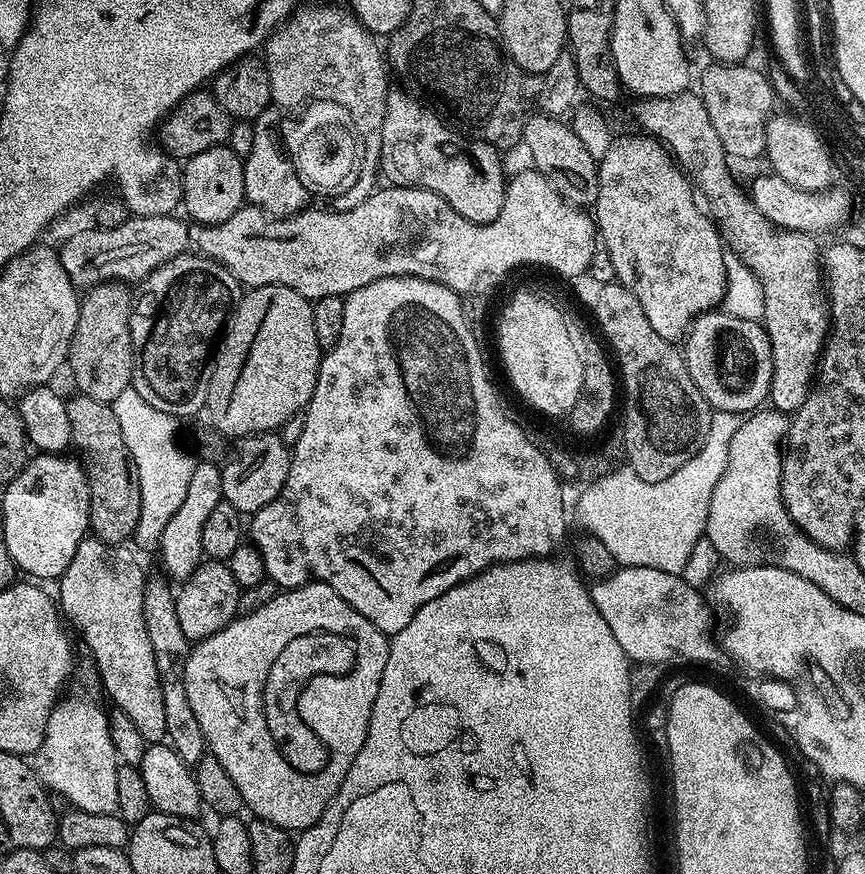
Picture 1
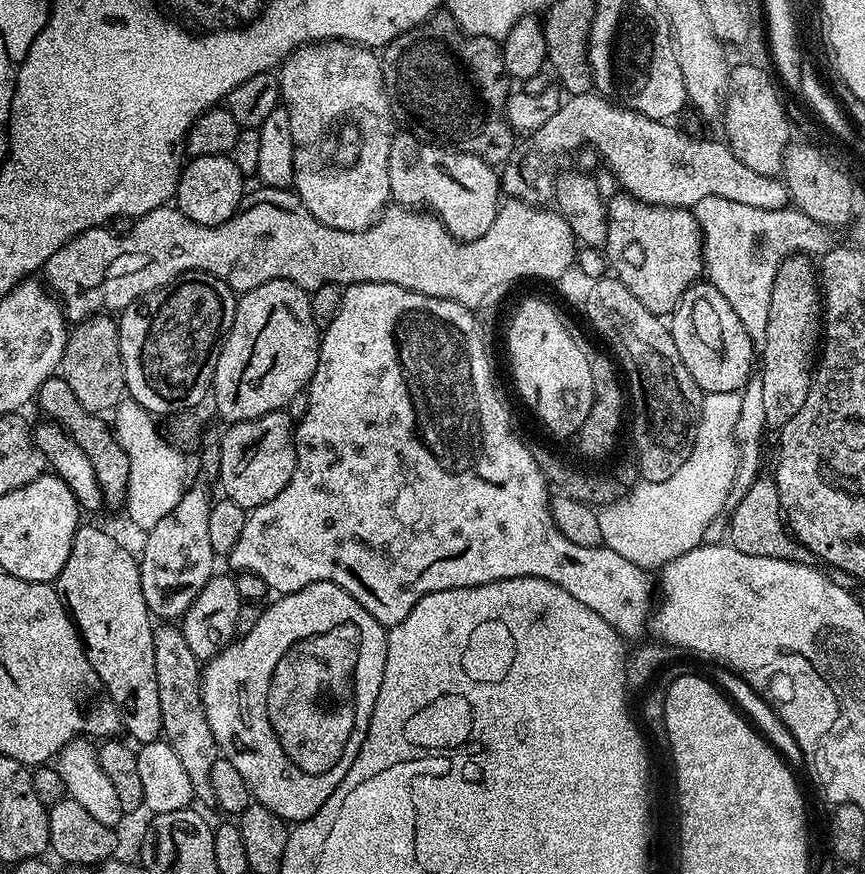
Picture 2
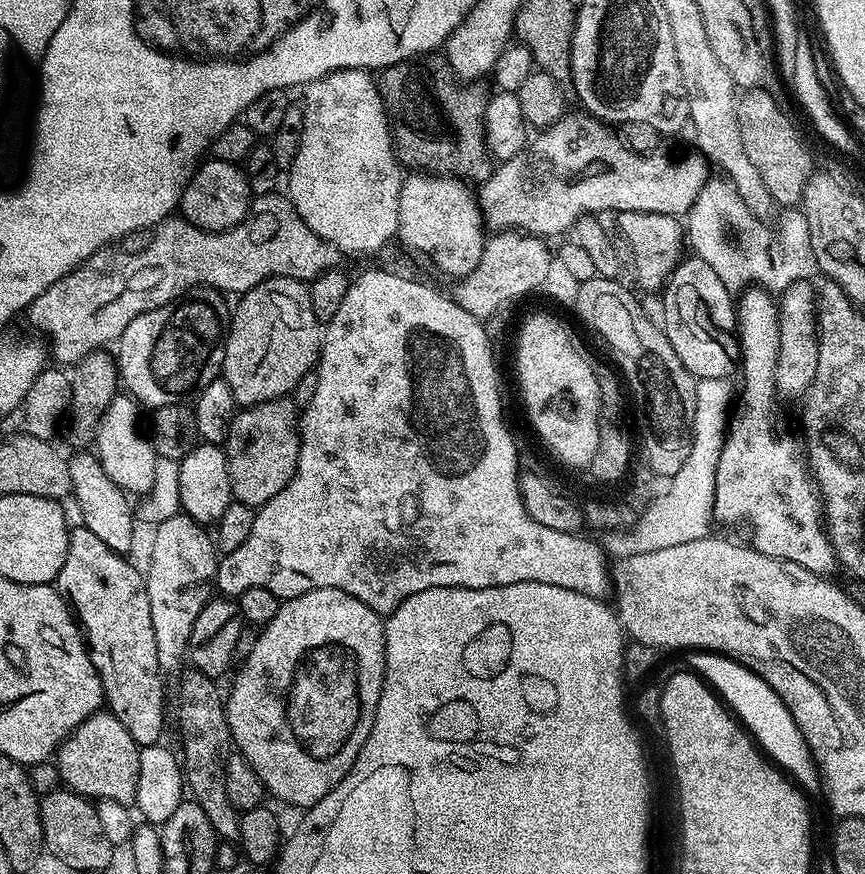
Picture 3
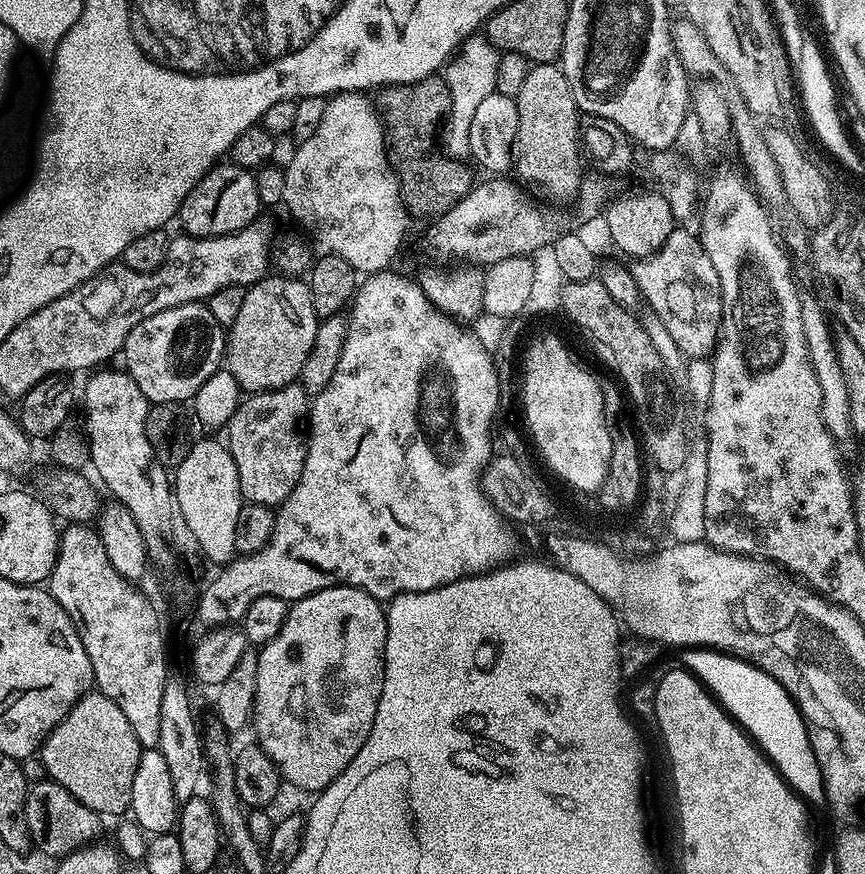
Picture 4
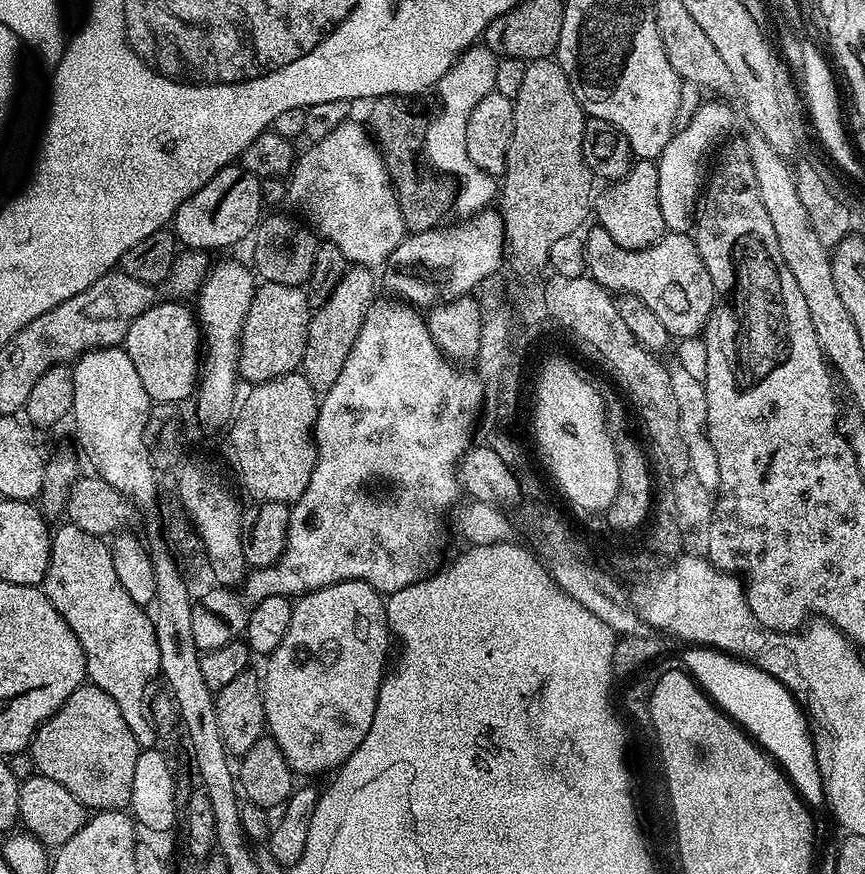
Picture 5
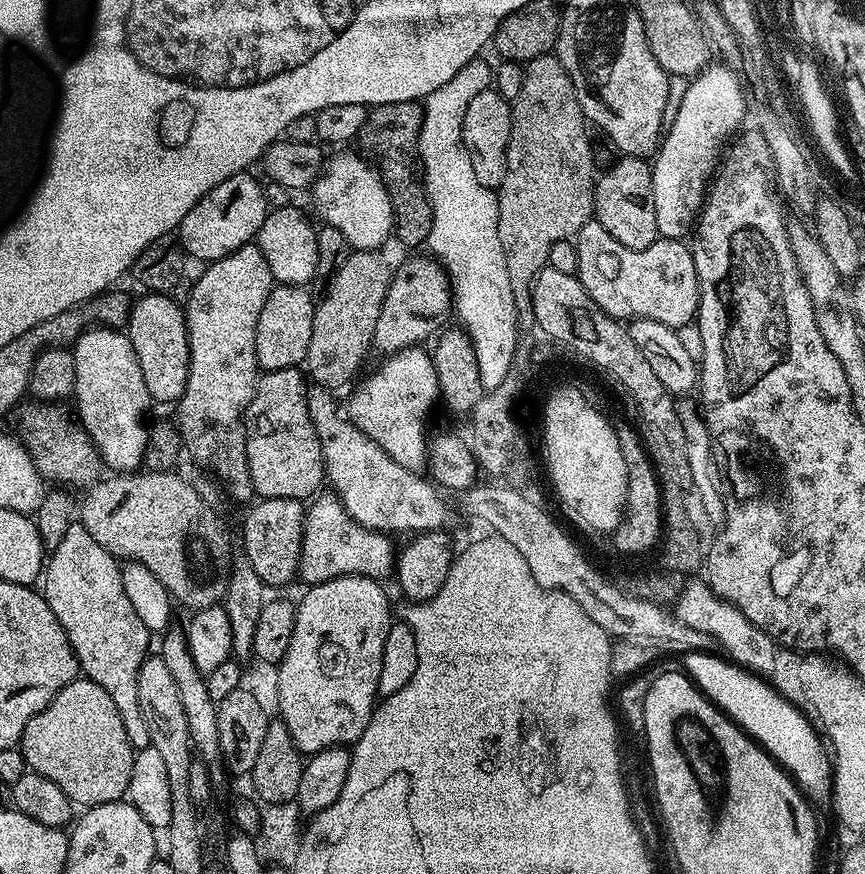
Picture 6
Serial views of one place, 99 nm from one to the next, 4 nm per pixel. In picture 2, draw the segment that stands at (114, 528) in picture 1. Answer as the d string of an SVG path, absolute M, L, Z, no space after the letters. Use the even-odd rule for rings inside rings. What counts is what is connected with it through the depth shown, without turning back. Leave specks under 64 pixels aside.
M59 374L42 382L38 393L38 404L39 400L41 410L48 415L45 417L53 424L61 424L70 434L70 438L74 438L74 442L78 442L78 446L82 446L86 458L90 458L90 466L94 466L94 474L98 474L98 486L102 486L105 505L123 505L128 499L130 458L116 440L116 433L110 427L109 421L107 424L104 421L107 419L103 415L86 410L82 406L82 402L78 402L74 390L70 390L64 377Z

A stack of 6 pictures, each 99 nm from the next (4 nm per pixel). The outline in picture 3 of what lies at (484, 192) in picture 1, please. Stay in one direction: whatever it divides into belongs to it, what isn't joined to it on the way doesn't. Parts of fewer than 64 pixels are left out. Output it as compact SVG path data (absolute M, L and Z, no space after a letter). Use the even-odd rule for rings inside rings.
M421 171L401 179L396 236L410 251L429 256L442 275L463 278L475 270L482 262L484 232L486 225L477 193L465 181Z

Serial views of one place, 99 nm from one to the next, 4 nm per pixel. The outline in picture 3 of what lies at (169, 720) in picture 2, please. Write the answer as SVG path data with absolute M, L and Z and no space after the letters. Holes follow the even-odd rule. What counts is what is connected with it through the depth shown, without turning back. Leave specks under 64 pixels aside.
M185 671L179 680L180 685L176 688L176 724L180 727L179 751L182 753L187 791L191 799L202 806L206 818L210 818L210 826L221 841L239 841L241 813L228 800L224 777L224 761L229 751L227 748L230 748L228 719L224 714L225 697L216 689L217 681L201 672Z

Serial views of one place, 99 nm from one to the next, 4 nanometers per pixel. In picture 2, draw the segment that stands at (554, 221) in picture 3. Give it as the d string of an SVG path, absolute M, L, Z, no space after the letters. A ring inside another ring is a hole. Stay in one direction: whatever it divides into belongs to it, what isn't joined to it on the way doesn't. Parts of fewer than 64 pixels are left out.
M595 91L577 96L568 96L565 104L557 107L546 118L543 126L538 126L530 136L517 143L508 163L503 165L500 186L505 197L522 200L525 204L544 206L553 199L558 183L556 163L572 156L575 152L593 152L604 159L603 167L616 177L616 183L627 195L647 204L657 204L667 208L695 209L702 198L730 198L730 202L743 202L758 210L778 210L790 204L788 188L783 179L757 174L749 170L743 162L738 162L728 149L727 143L716 140L695 140L675 128L675 123L646 118L634 110L623 107Z

